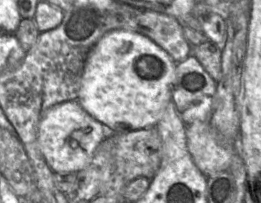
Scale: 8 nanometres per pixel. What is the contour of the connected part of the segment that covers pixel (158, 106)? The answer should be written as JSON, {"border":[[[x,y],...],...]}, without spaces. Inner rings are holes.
{"border":[[[128,30],[109,31],[87,56],[77,101],[110,134],[155,127],[171,101],[175,67],[171,57],[148,37]]]}

